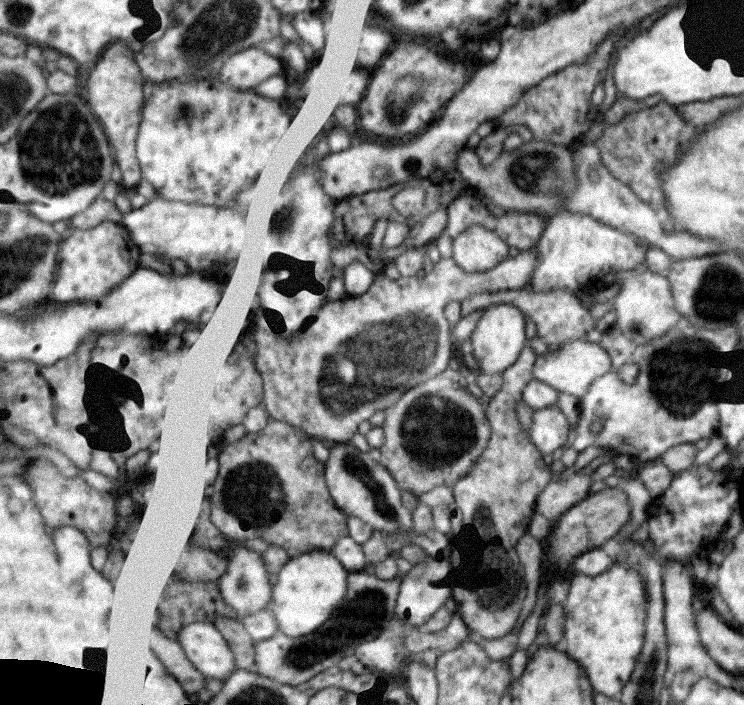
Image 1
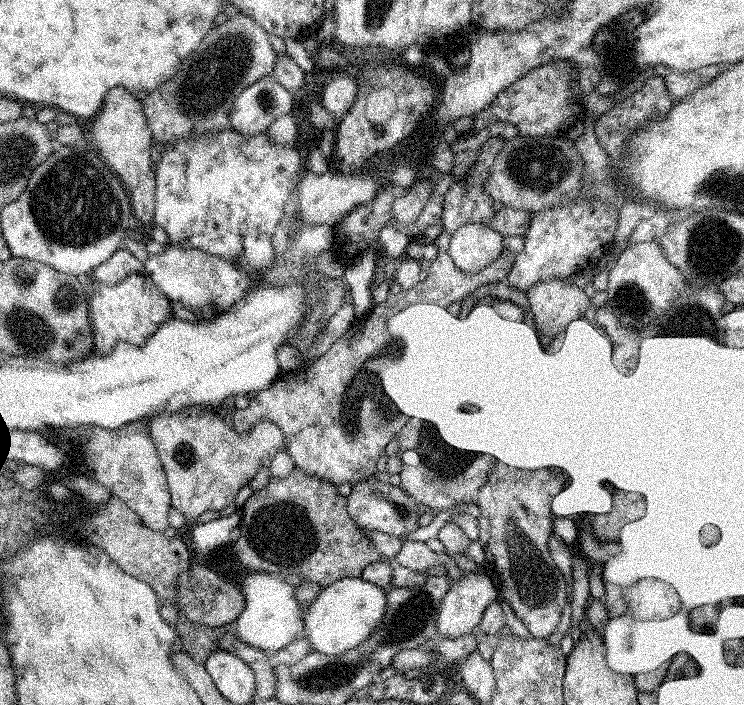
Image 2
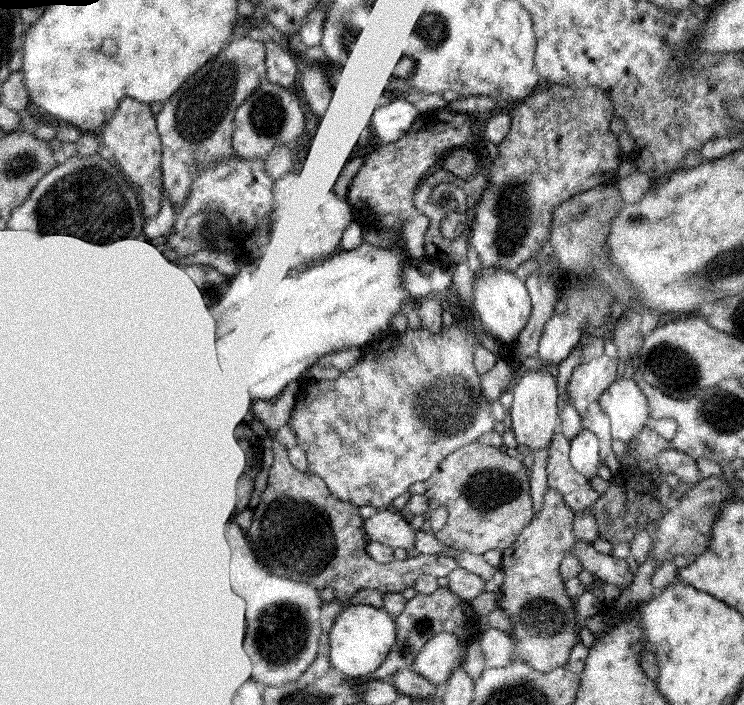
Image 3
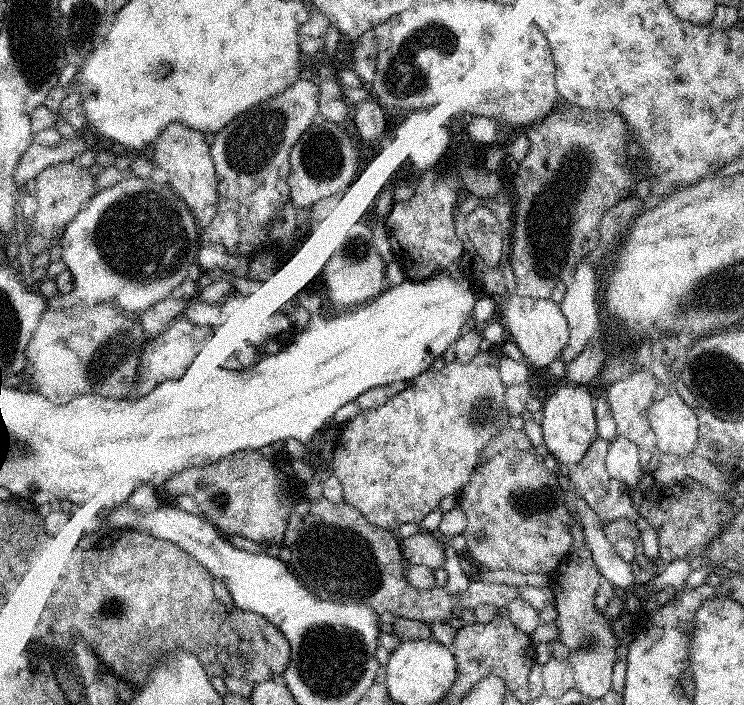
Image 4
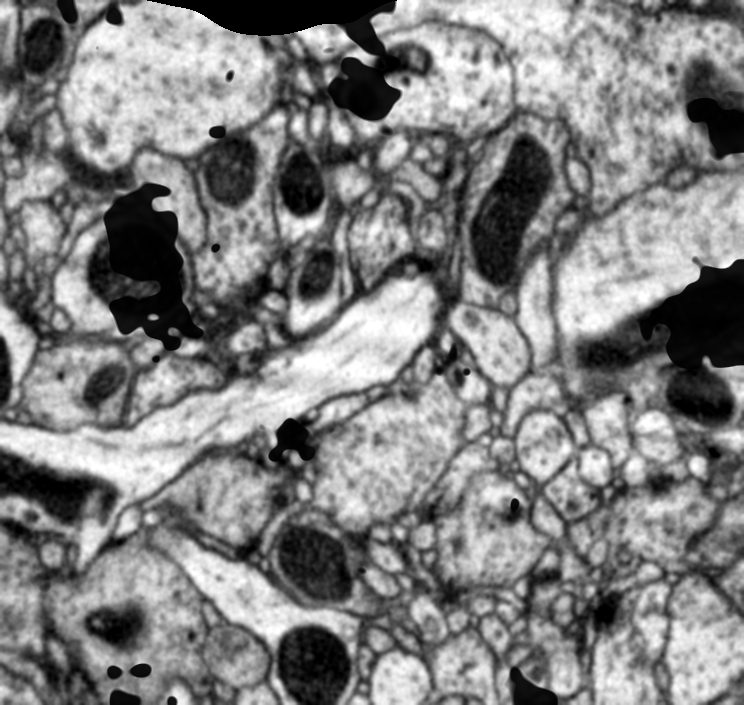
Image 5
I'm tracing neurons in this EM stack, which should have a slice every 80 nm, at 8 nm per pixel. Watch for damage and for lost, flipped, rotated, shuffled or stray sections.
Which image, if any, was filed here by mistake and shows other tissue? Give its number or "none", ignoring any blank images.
none

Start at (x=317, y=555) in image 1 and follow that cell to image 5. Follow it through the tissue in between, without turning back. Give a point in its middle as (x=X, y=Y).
(x=400, y=681)

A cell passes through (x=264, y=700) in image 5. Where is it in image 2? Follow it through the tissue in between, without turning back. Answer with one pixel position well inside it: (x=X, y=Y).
(x=233, y=678)

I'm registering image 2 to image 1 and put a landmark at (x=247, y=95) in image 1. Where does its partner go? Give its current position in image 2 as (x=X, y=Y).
(x=255, y=130)

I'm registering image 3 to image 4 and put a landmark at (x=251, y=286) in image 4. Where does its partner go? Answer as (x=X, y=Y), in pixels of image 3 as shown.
(x=202, y=256)

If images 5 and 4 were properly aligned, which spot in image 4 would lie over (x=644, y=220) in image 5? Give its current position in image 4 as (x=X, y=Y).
(x=690, y=202)

